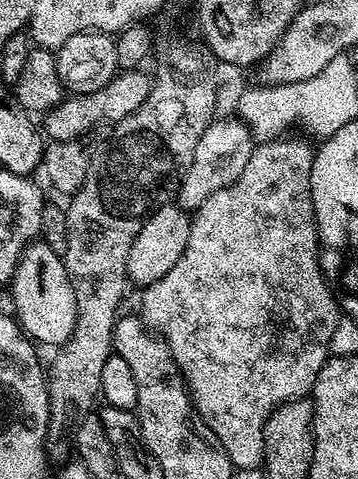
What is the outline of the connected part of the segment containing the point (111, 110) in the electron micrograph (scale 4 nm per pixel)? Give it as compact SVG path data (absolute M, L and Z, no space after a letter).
M120 70L113 80L102 86L102 90L94 90L94 94L69 95L61 100L60 104L49 109L43 117L45 128L43 131L47 139L49 141L79 140L85 135L83 132L90 131L95 124L115 126L119 120L125 120L130 114L134 114L138 106L142 106L142 102L146 102L152 89L152 81L153 77L147 76L144 70Z

